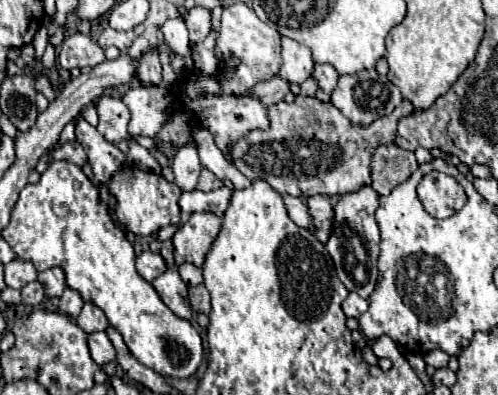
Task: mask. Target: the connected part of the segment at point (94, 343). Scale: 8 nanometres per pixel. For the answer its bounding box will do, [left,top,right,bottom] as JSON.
[89,331,115,367]

